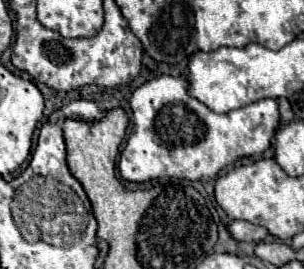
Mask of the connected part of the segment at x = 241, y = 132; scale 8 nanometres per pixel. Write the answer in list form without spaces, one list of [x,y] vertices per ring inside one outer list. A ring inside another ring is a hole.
[[[160,75],[144,83],[128,97],[128,105],[132,111],[132,131],[118,169],[122,179],[130,183],[146,183],[158,177],[214,179],[236,159],[264,153],[270,147],[274,125],[280,121],[274,99],[260,99],[248,107],[218,115],[186,93],[186,77],[182,75]]]

